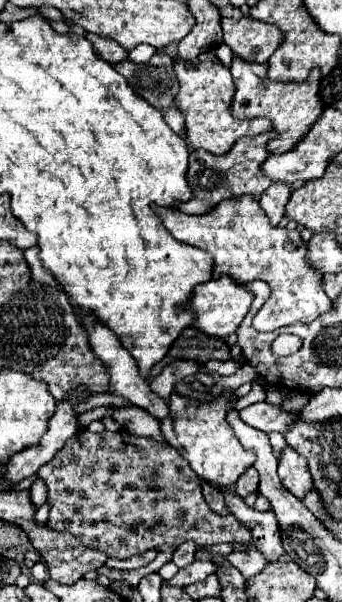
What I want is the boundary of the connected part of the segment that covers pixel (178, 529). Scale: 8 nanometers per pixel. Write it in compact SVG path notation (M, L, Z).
M81 428L37 474L49 488L47 502L51 504L51 512L47 526L57 532L69 532L85 546L97 548L111 558L123 560L159 544L181 544L185 540L195 540L199 546L221 542L239 542L247 548L255 546L251 530L243 522L231 518L231 514L219 516L207 506L205 498L201 498L201 480L187 466L187 460L173 446L159 444L151 438L137 438L125 430L93 434Z

